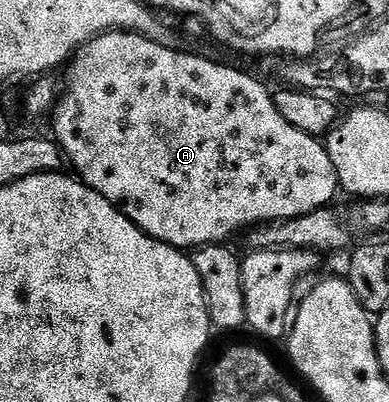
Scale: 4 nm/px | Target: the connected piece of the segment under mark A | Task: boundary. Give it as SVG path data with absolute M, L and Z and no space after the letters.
M109 30L105 34L100 34L98 38L93 38L90 42L85 43L76 54L73 55L71 61L68 63L65 74L65 86L63 82L63 93L58 97L56 106L51 111L51 119L53 118L52 137L55 139L66 163L73 165L72 173L76 175L80 181L89 186L95 192L99 192L99 196L103 196L115 208L119 208L138 228L145 234L151 235L155 240L165 242L169 246L175 246L178 250L186 252L192 251L199 246L211 246L214 244L225 244L233 238L237 233L248 232L254 226L263 226L267 222L286 222L292 218L299 216L307 216L316 210L324 210L330 205L329 202L336 194L339 194L339 187L337 185L337 173L335 172L335 164L331 164L331 156L325 151L325 143L320 137L308 134L307 132L299 132L299 128L295 128L291 124L287 124L287 120L283 120L283 116L279 116L279 108L275 108L273 103L273 94L268 90L263 83L257 78L252 78L249 74L244 74L241 70L236 70L233 66L224 66L221 62L212 62L209 58L200 58L197 54L184 54L184 49L178 48L172 50L163 44L159 44L150 38L144 38L142 34L135 34L132 30Z

